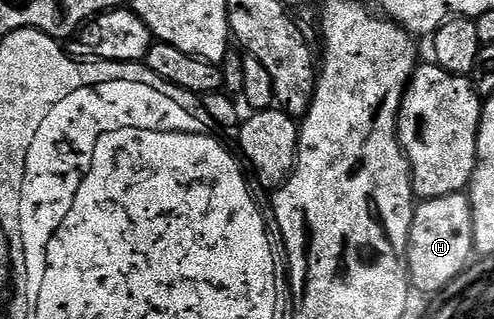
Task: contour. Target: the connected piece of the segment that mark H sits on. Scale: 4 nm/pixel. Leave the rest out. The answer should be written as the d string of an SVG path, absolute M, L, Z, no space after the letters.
M466 192L445 195L428 201L420 200L415 207L413 223L407 240L407 270L411 284L418 292L438 295L453 279L472 264L475 253L473 211Z

